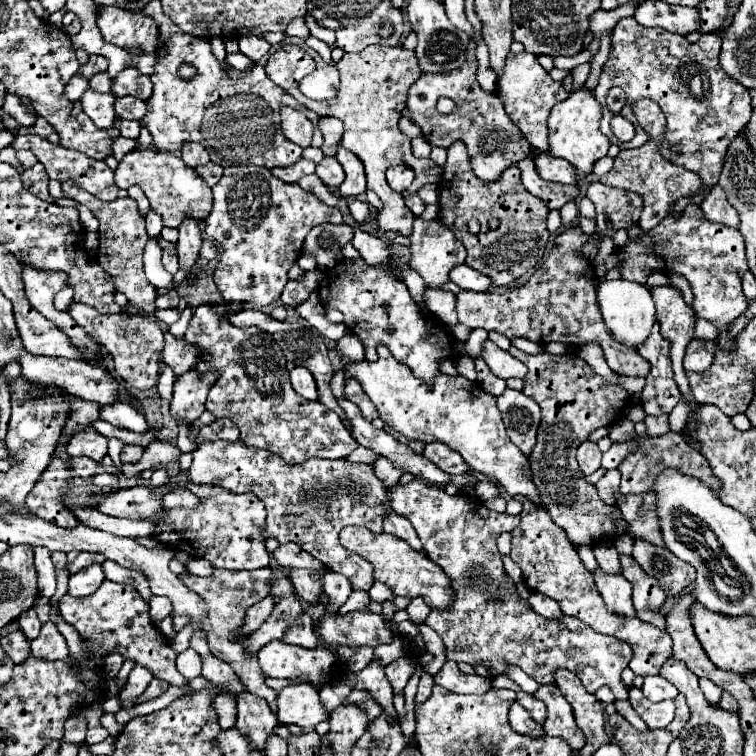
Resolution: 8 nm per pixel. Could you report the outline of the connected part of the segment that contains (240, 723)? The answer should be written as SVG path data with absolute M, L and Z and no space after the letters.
M238 694L238 718L236 718L236 728L240 734L246 736L248 746L264 752L266 750L266 740L272 734L274 726L278 720L274 714L270 714L270 708L262 698L254 698L254 694Z

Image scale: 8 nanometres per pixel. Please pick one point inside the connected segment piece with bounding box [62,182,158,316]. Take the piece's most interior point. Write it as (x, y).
(122, 234)

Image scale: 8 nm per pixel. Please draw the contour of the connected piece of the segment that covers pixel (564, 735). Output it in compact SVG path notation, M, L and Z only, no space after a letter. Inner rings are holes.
M542 684L536 692L534 698L542 700L548 708L548 718L544 722L544 732L548 736L558 736L562 740L568 742L568 746L572 750L580 750L584 746L584 734L582 730L578 730L576 722L574 722L574 714L570 704L562 698L560 690L554 684Z

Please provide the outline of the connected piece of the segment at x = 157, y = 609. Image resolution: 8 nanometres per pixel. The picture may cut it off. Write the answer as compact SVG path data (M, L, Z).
M153 595L149 601L150 619L154 624L159 623L162 619L172 613L172 604L169 598L165 596Z

